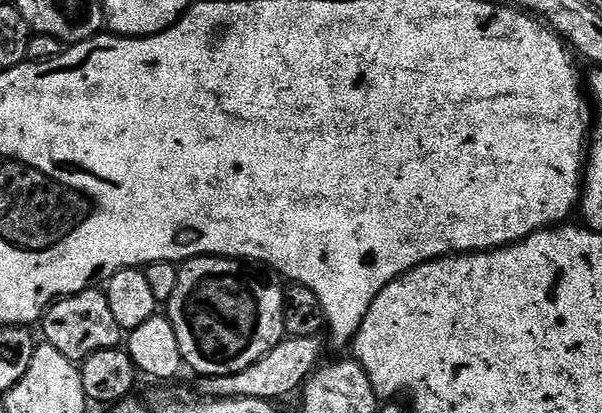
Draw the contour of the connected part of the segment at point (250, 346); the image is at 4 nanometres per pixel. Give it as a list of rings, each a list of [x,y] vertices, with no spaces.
[[[204,256],[201,258],[190,259],[178,267],[179,275],[177,276],[177,286],[173,291],[173,296],[165,304],[165,317],[173,324],[173,332],[177,332],[177,344],[181,344],[181,356],[184,363],[188,367],[199,373],[203,378],[216,378],[217,376],[229,376],[237,372],[245,372],[245,368],[249,368],[249,364],[257,364],[257,360],[261,360],[261,356],[265,356],[269,352],[273,352],[273,348],[277,348],[277,344],[283,341],[285,334],[282,329],[278,330],[255,330],[259,326],[259,318],[261,312],[259,310],[259,289],[262,286],[270,287],[272,285],[270,273],[267,274],[247,274],[249,269],[248,263],[243,260],[236,260],[234,258],[216,258],[214,256]]]

